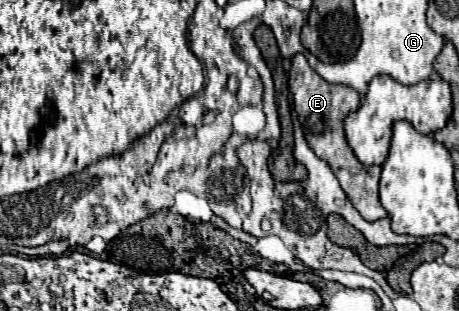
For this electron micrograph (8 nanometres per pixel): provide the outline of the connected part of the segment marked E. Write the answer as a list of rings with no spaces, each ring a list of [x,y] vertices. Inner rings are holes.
[[[303,55],[293,57],[291,73],[289,73],[289,89],[293,93],[295,111],[299,115],[305,139],[309,141],[315,155],[323,161],[327,161],[337,175],[343,191],[351,199],[353,207],[363,215],[367,221],[377,221],[387,217],[387,211],[379,203],[379,179],[381,166],[365,167],[359,163],[351,147],[347,145],[345,131],[343,131],[343,119],[356,111],[360,106],[360,97],[356,90],[345,85],[330,84],[321,79],[307,63]],[[339,117],[339,119],[337,119]]]

